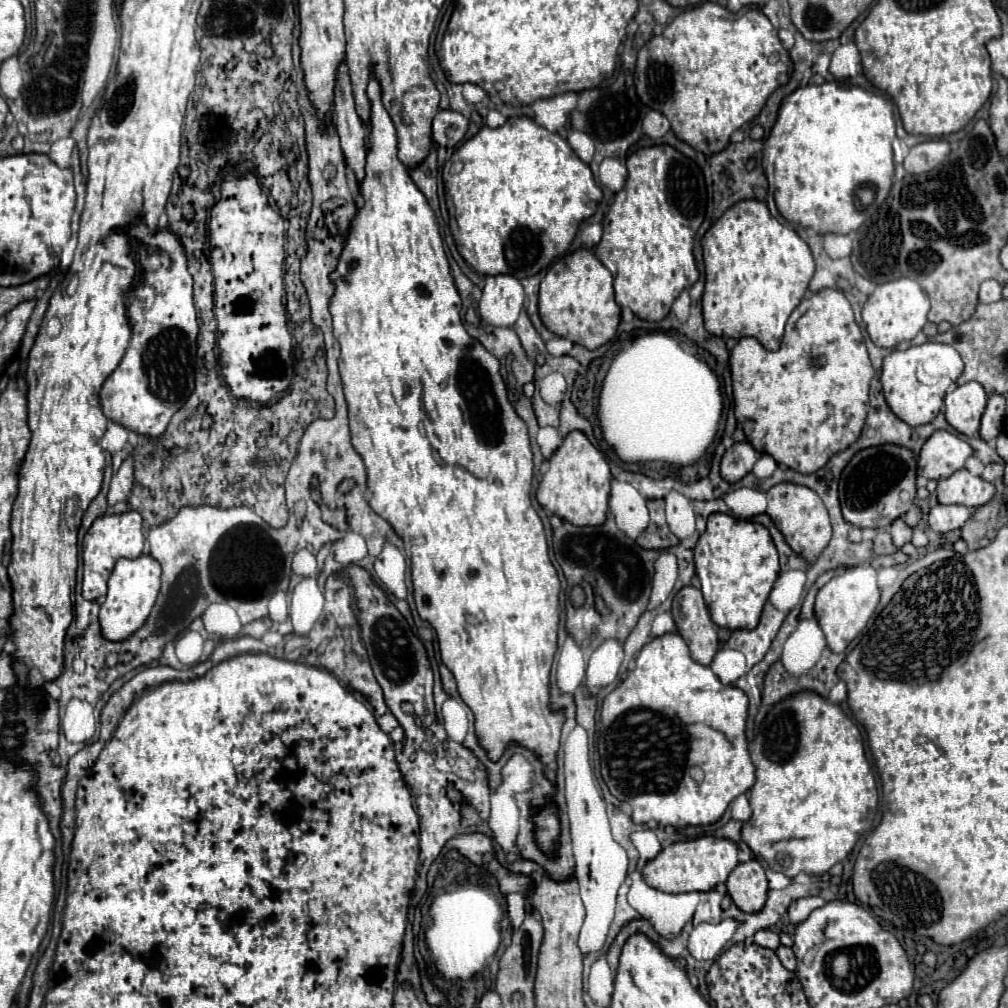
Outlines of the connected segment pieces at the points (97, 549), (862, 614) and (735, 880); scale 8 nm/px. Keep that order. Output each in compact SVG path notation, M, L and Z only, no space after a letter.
M125 511L121 515L101 515L93 521L82 542L83 562L82 596L85 599L99 599L107 593L107 579L121 557L135 559L143 551L143 519L137 511Z
M857 565L835 575L827 585L823 585L815 599L815 615L825 633L827 647L833 653L843 653L847 645L860 635L875 614L879 605L879 585L877 571L871 565Z
M751 859L747 863L739 863L729 873L727 889L731 899L743 913L761 911L761 907L765 907L765 899L769 891L769 883L761 861Z

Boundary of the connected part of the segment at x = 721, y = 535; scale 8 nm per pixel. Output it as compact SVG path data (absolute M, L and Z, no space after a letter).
M713 513L707 521L707 531L699 537L695 547L695 569L715 625L731 631L757 627L761 609L779 575L777 549L761 523Z

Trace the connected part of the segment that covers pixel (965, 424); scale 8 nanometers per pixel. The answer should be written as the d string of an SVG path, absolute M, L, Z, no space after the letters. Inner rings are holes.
M969 381L945 395L945 417L965 437L979 431L981 415L987 407L987 393L981 383Z

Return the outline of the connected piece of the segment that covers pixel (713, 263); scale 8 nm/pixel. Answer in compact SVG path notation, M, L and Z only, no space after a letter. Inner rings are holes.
M743 199L729 207L703 237L705 329L717 337L755 337L765 349L777 351L785 321L803 299L815 273L809 245L789 227L771 217L767 205Z

